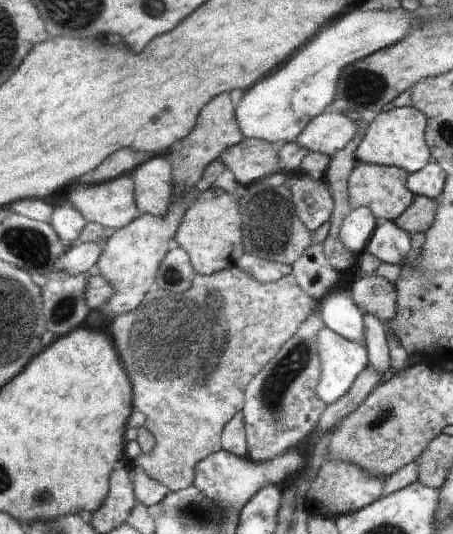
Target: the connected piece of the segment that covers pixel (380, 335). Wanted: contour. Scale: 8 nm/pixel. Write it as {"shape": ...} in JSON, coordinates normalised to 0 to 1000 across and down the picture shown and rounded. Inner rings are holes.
{"shape":[[[801,588],[806,642],[815,661],[815,685],[832,693],[843,706],[863,700],[863,674],[852,637],[850,610],[830,592]]]}

